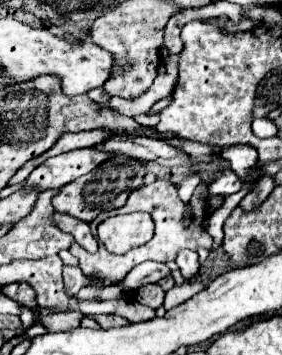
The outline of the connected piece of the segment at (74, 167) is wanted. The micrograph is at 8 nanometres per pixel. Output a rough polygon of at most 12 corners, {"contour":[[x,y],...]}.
{"contour":[[70,151],[36,167],[26,187],[62,187],[120,153]]}

